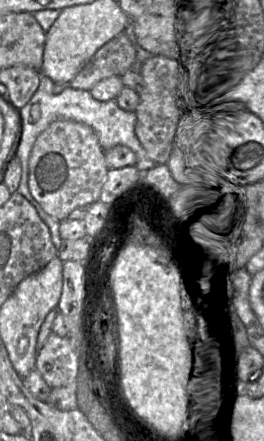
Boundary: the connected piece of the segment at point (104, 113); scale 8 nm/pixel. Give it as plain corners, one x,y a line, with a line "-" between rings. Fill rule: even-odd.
41,73
41,82
31,97
29,102
21,107
24,121
22,140
19,145
17,156
20,158
22,165
22,176
17,192
23,195
37,210
40,218
47,224
50,229
53,244
58,250
62,244
60,236
61,221
52,217
44,211
41,205
34,199
29,189
29,160
30,155
38,136
55,120
73,120
89,125
98,136
100,145
104,150
109,150
116,145
124,145
129,147
137,157
135,167
139,171
143,171
148,165
148,155
141,145
135,134
136,114
135,112
126,111
119,107
116,100
99,101
95,99
90,91
75,89
72,86
65,88
59,95
53,94
54,82
50,77
-
34,104
40,105
41,115
38,120
33,120
31,116
31,108

